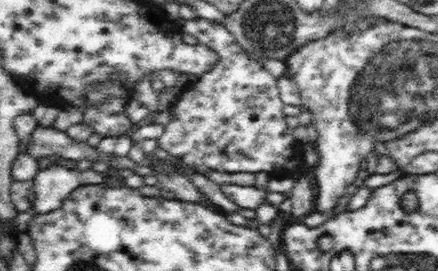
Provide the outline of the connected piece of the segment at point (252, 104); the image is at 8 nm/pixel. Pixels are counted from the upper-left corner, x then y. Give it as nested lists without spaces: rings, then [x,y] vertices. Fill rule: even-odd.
[[[177,18],[180,29],[193,35],[208,47],[214,49],[219,61],[212,71],[200,76],[182,92],[178,93],[174,105],[166,111],[168,118],[163,126],[162,135],[157,139],[158,147],[170,155],[182,159],[198,173],[219,170],[228,173],[258,173],[258,171],[274,171],[288,163],[288,149],[294,147],[293,129],[286,124],[284,102],[279,94],[279,81],[258,61],[246,57],[247,53],[240,47],[236,38],[222,23],[212,23],[206,19],[195,18],[184,21]]]

